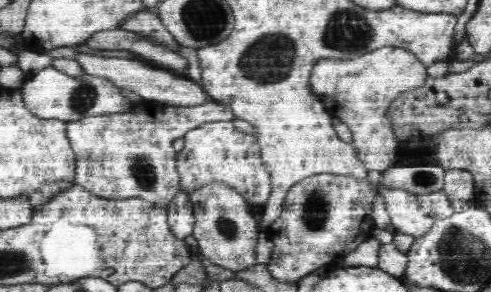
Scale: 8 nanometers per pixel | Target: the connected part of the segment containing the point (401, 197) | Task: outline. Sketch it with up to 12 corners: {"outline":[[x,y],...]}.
{"outline":[[379,189],[396,233],[426,235],[453,214],[443,191]]}

